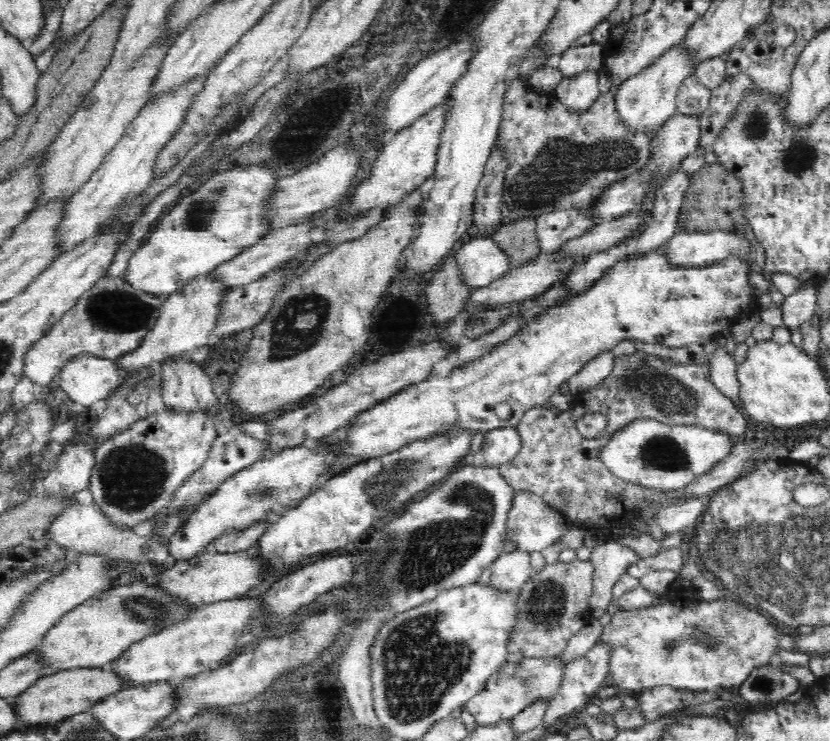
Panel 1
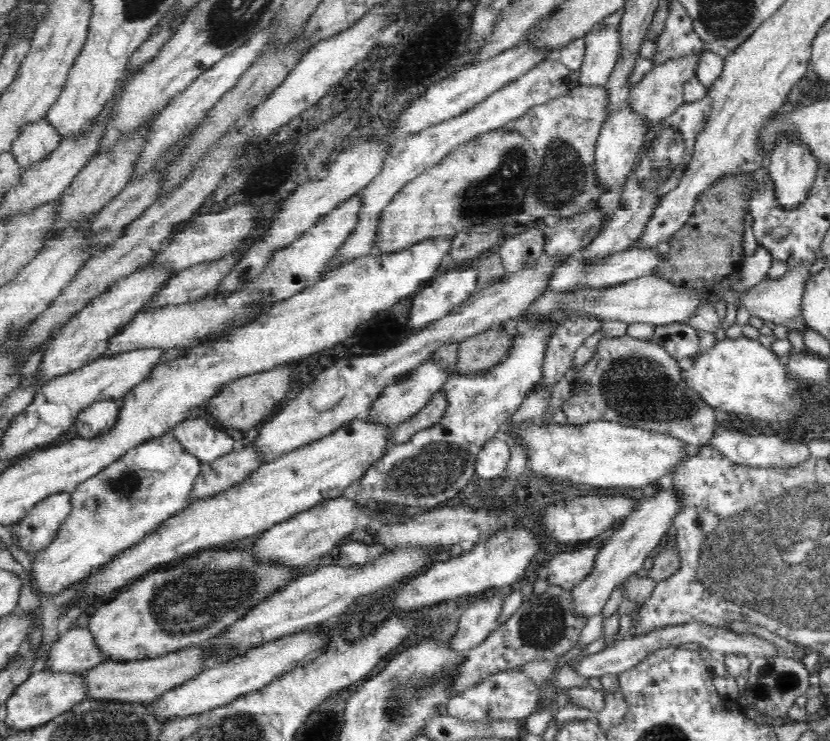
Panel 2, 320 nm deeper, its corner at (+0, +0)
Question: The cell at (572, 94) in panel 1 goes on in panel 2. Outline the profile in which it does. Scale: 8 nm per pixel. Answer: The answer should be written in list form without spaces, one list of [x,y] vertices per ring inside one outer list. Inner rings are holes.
[[[606,26],[585,34],[586,52],[579,84],[582,86],[606,86],[619,60],[621,39],[618,27]]]

